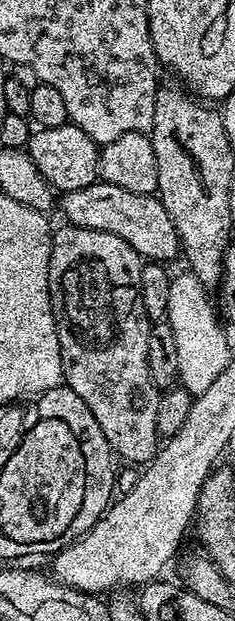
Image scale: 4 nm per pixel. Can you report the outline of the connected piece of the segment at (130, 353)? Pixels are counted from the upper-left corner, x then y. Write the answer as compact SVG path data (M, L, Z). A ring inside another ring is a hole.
M67 223L61 224L61 226L61 229L57 228L52 235L50 267L48 268L48 294L52 300L52 314L56 317L58 343L62 351L63 384L74 390L78 399L82 399L82 403L86 403L86 407L90 407L94 419L98 419L98 427L102 427L102 435L106 435L112 452L117 458L125 457L128 460L125 462L128 463L147 463L155 457L156 450L162 445L162 438L158 431L158 403L160 402L161 390L157 389L156 384L150 379L150 367L146 359L146 347L150 343L150 335L148 334L150 322L146 315L146 307L142 307L142 295L140 294L142 258L134 251L134 247L130 247L130 243L118 239L118 235L110 235L106 231L83 229Z

